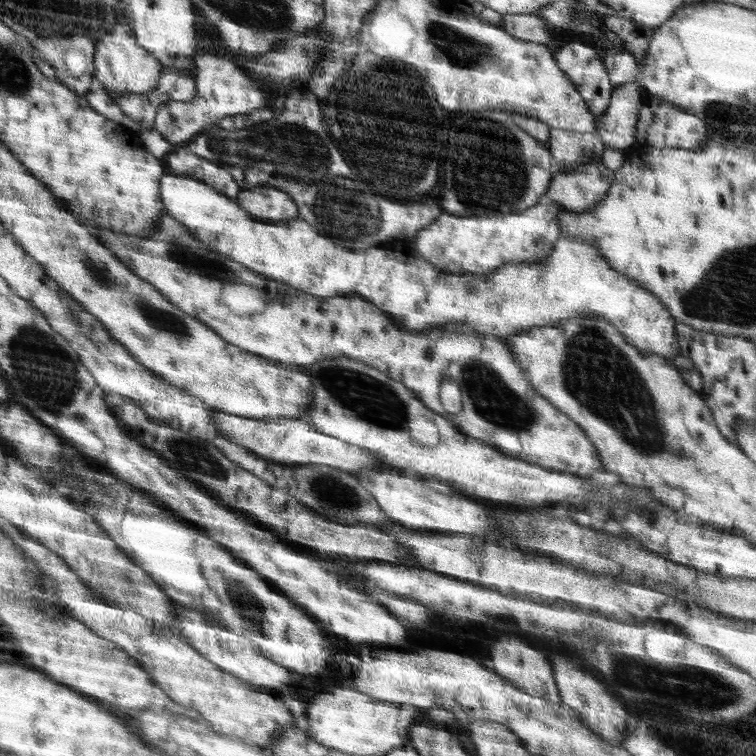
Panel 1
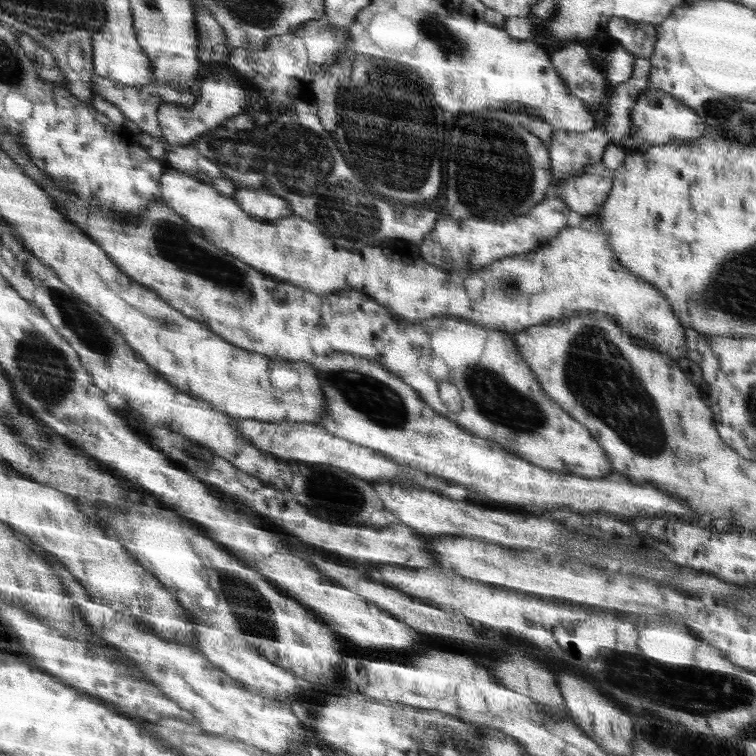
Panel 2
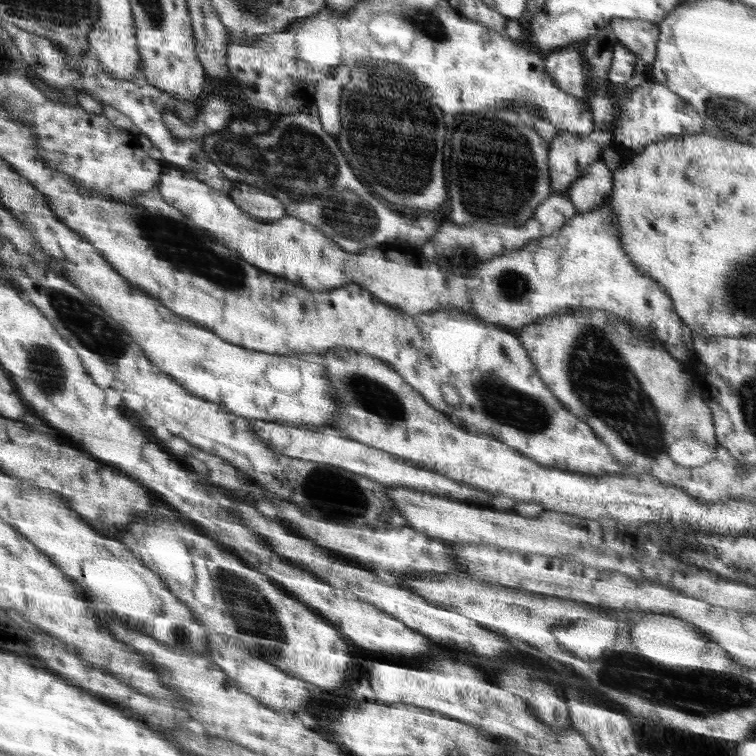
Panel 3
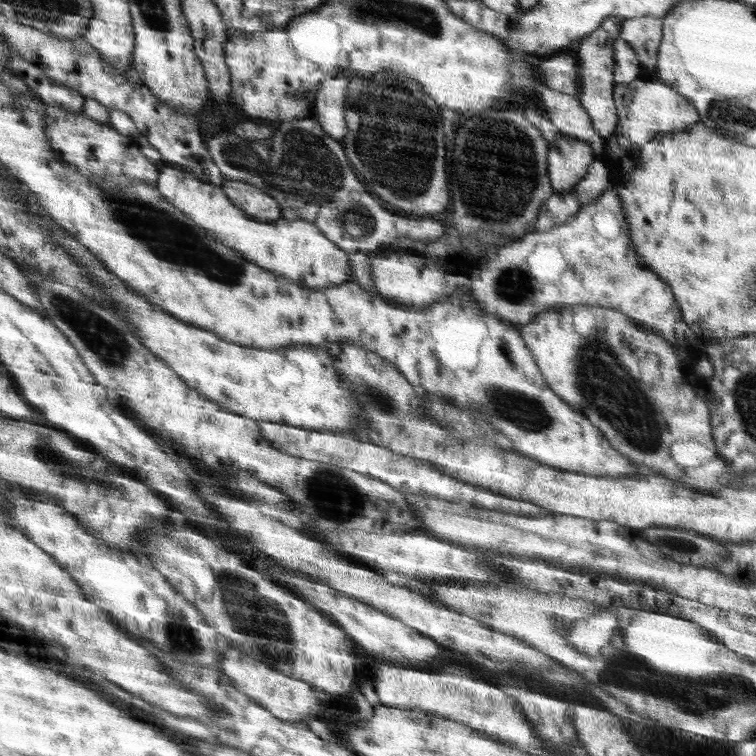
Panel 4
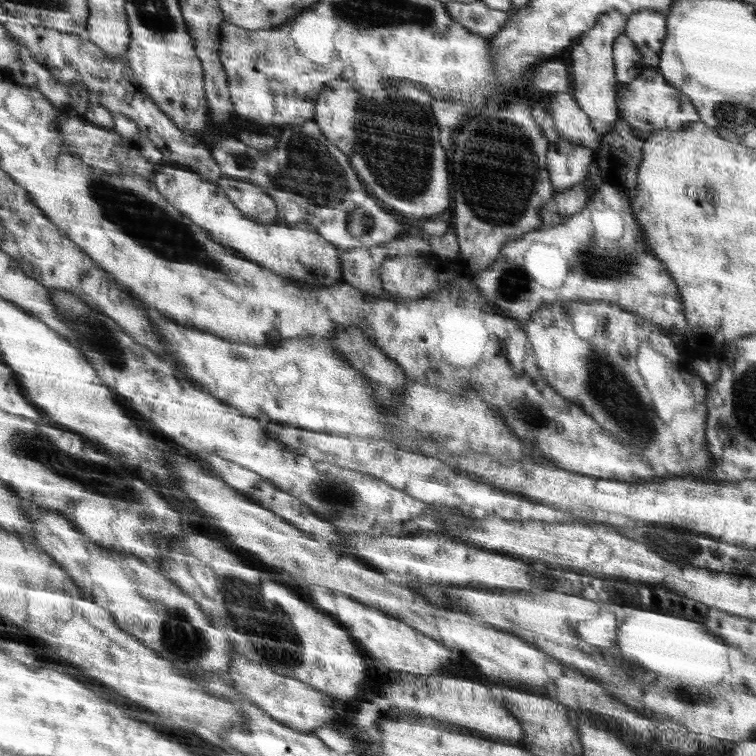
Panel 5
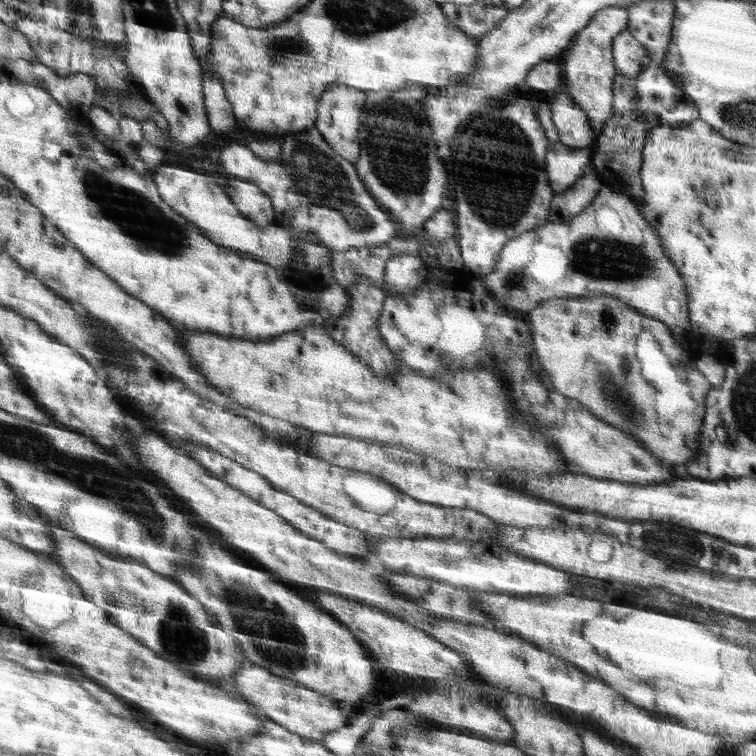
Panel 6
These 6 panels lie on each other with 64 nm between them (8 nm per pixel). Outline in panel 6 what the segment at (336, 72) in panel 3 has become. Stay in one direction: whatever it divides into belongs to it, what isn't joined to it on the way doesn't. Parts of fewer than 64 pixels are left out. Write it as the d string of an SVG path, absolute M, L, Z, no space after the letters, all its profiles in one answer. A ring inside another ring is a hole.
M345 84L329 85L317 106L315 127L338 154L344 156L346 160L354 162L354 164L358 161L358 153L360 153L360 133L358 130L364 107L363 93Z

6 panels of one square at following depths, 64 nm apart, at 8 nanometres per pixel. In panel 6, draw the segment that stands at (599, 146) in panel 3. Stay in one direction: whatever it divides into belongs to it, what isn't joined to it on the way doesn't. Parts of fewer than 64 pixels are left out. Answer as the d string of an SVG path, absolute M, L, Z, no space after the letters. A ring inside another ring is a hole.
M560 142L548 153L548 175L554 195L563 194L584 174L592 159L592 149L572 150Z

